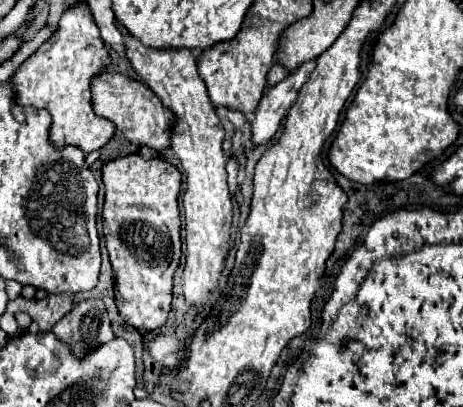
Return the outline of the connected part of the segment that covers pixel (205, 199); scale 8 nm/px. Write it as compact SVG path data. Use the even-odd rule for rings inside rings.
M116 24L126 38L126 52L132 68L144 80L144 84L172 110L176 122L172 126L170 150L180 160L186 174L186 190L182 196L184 222L186 222L186 268L184 268L184 296L186 302L200 308L200 302L212 298L218 286L224 258L230 248L232 226L232 198L226 184L226 156L222 152L224 128L210 102L206 84L198 76L196 58L190 50L152 50L142 42L134 42L134 36L126 28Z

